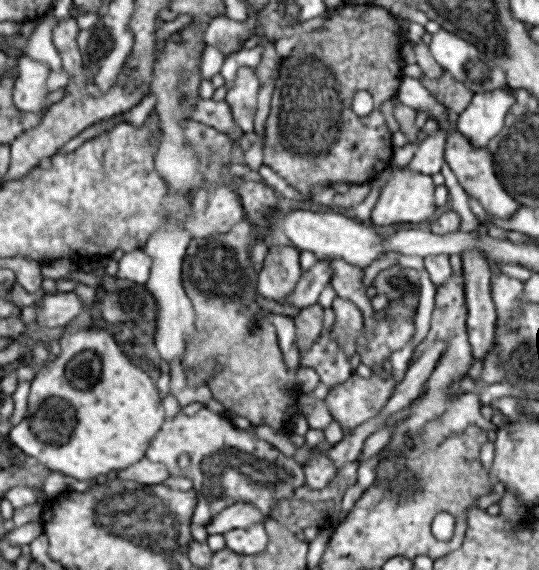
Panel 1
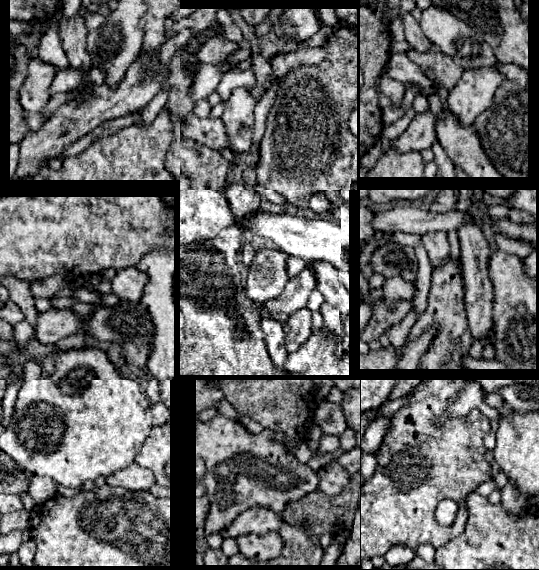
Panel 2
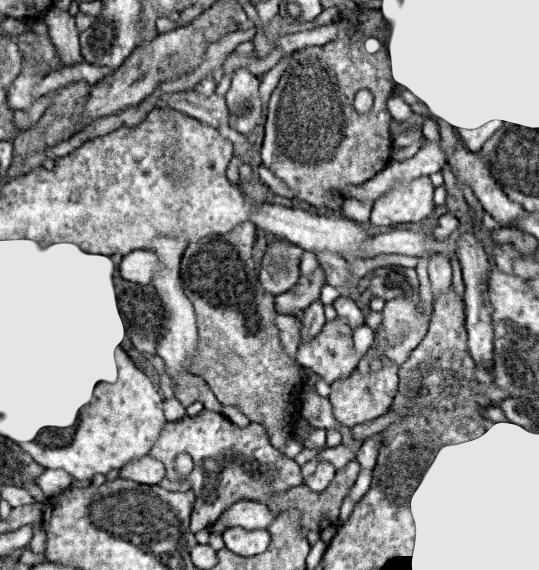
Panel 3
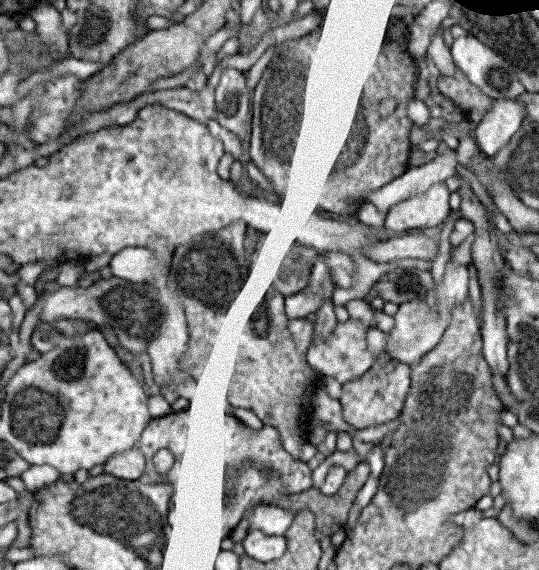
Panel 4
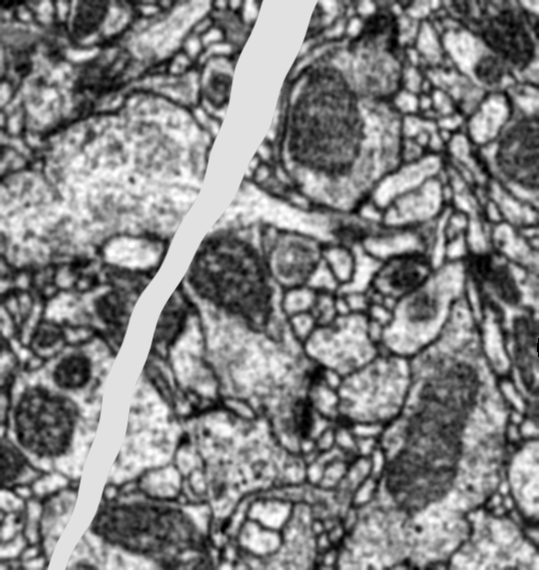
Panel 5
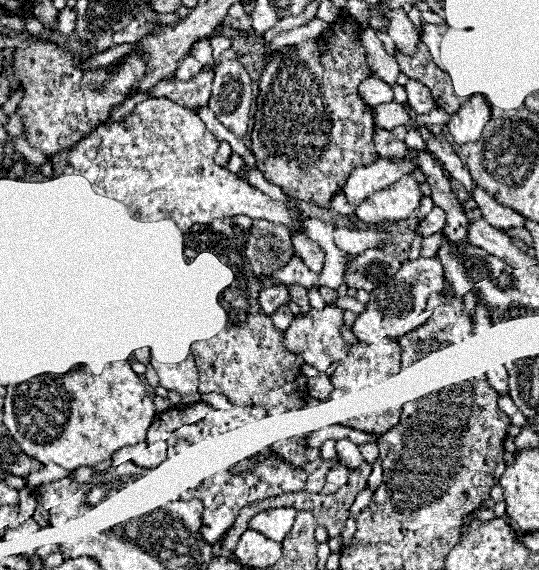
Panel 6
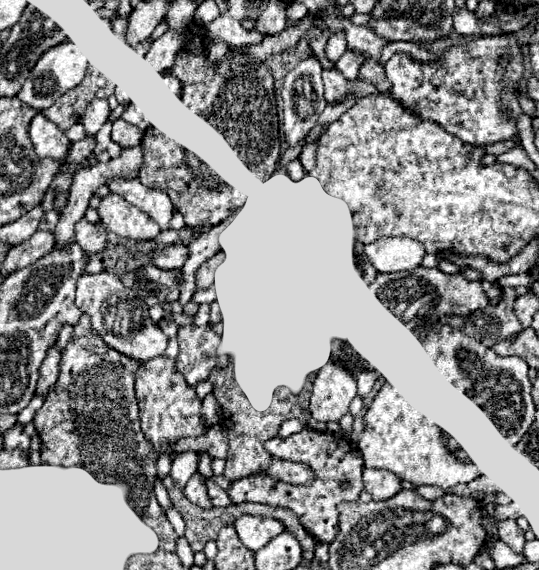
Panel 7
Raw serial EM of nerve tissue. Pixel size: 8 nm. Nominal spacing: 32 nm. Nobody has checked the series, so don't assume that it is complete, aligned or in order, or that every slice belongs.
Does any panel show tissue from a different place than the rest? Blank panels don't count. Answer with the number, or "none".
none

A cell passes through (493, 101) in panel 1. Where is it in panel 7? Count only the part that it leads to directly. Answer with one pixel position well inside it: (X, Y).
(48, 140)

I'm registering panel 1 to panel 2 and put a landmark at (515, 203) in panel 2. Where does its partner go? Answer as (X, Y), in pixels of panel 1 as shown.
(517, 226)

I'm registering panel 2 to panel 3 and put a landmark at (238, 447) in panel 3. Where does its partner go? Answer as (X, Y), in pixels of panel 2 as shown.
(252, 452)

